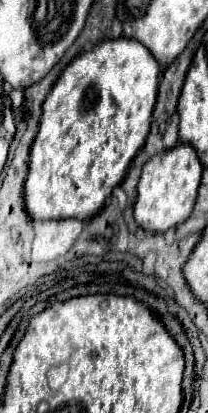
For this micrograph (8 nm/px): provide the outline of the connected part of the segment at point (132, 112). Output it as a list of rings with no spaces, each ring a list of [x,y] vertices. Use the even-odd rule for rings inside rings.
[[[127,37],[105,39],[67,65],[43,103],[39,131],[31,145],[29,175],[25,181],[25,207],[33,219],[73,217],[83,221],[93,217],[103,207],[113,187],[123,181],[129,163],[149,135],[151,113],[157,101],[159,73],[161,67],[149,49]]]

